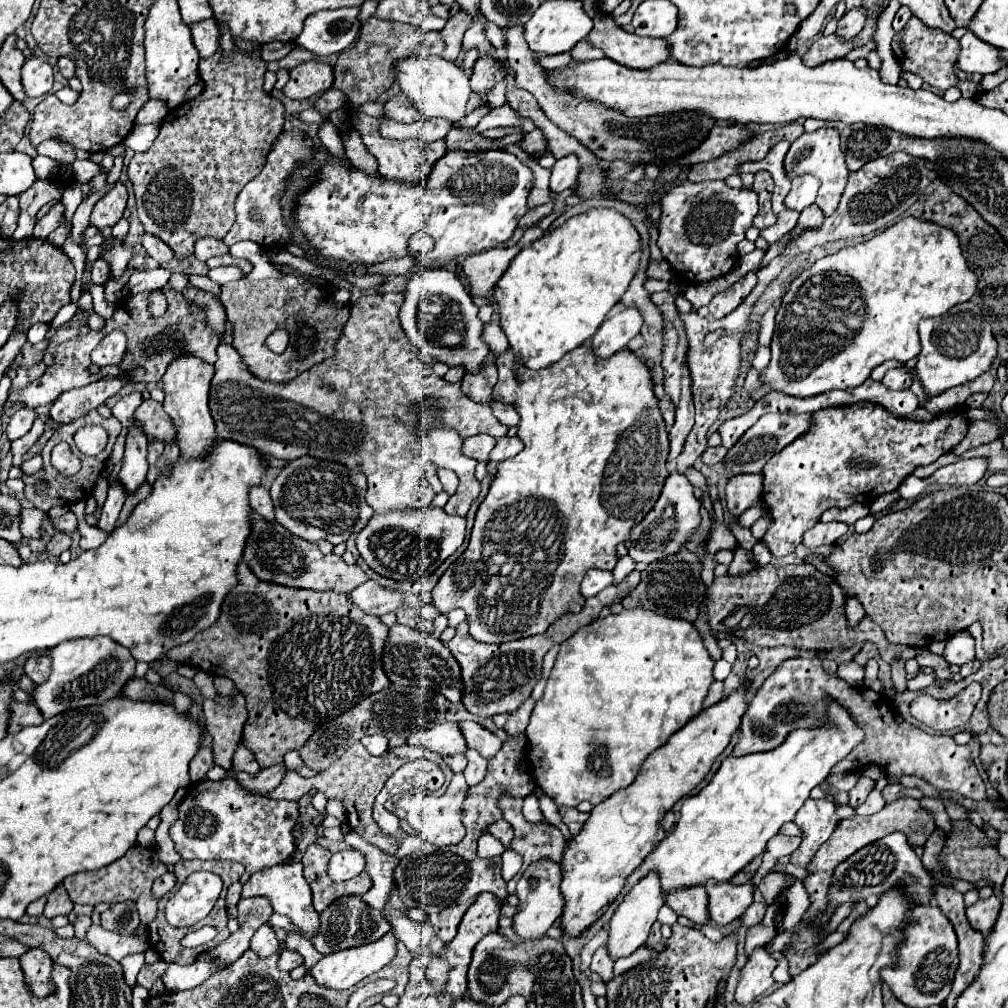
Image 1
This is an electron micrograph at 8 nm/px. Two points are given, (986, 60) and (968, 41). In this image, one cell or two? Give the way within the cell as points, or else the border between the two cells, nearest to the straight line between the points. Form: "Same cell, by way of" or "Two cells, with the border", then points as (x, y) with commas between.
Same cell, by way of (973, 41)

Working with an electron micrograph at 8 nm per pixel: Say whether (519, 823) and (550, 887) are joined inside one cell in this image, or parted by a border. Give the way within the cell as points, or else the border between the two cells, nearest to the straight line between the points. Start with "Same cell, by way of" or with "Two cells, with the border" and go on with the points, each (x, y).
Two cells, with the border (515, 893), (522, 873), (532, 863), (542, 859), (552, 859), (554, 863), (561, 863)

